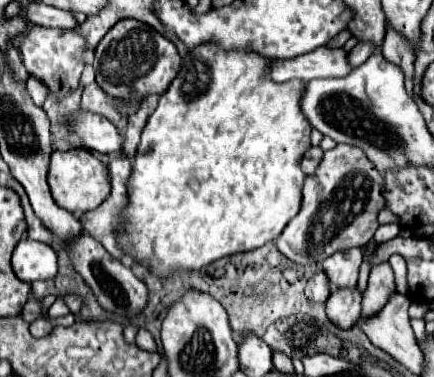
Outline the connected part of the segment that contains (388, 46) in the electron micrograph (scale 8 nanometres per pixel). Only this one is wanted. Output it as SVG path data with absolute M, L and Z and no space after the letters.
M387 28L387 36L383 40L383 48L381 48L383 56L391 62L397 64L401 68L401 72L405 74L407 80L413 80L413 64L415 64L415 54L409 48L407 40L403 40L403 36L399 36L395 30Z

